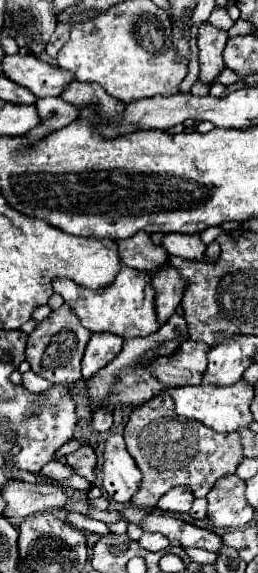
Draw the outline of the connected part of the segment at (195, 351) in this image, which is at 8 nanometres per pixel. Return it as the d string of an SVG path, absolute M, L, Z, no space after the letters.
M187 340L169 358L157 358L149 372L153 372L163 384L169 386L185 386L185 384L199 384L205 368L207 368L207 352L209 344Z

